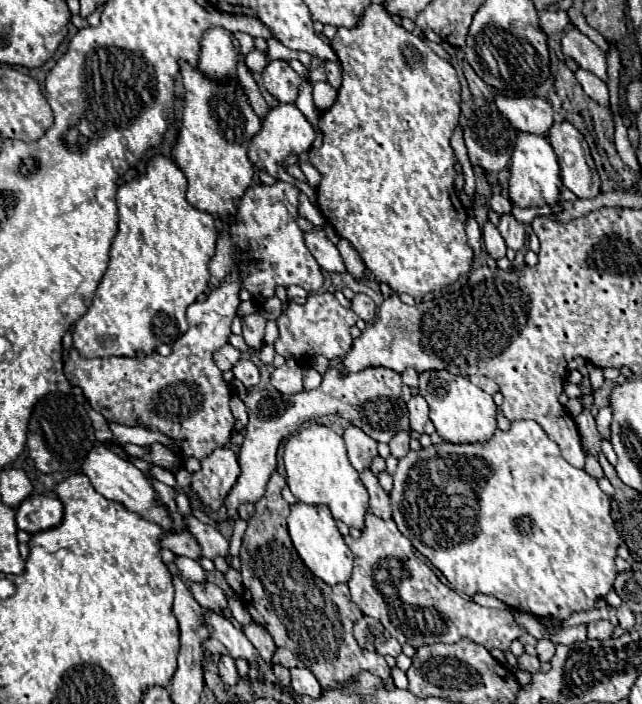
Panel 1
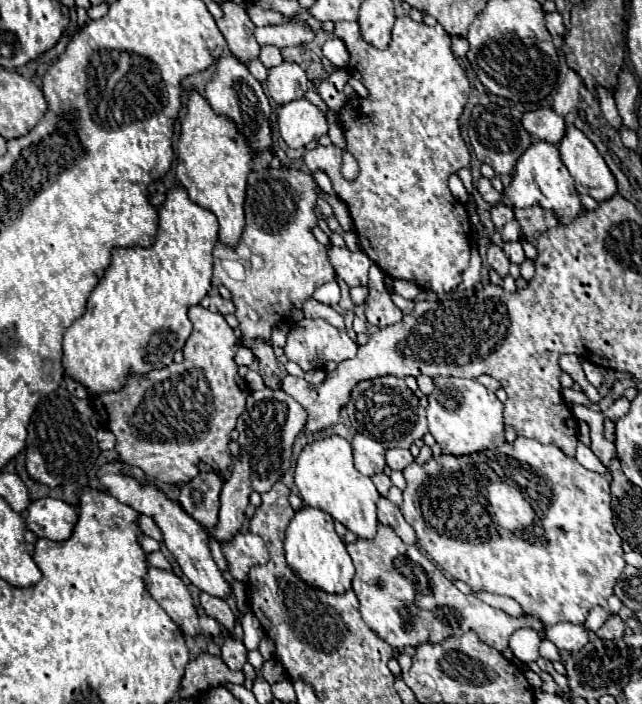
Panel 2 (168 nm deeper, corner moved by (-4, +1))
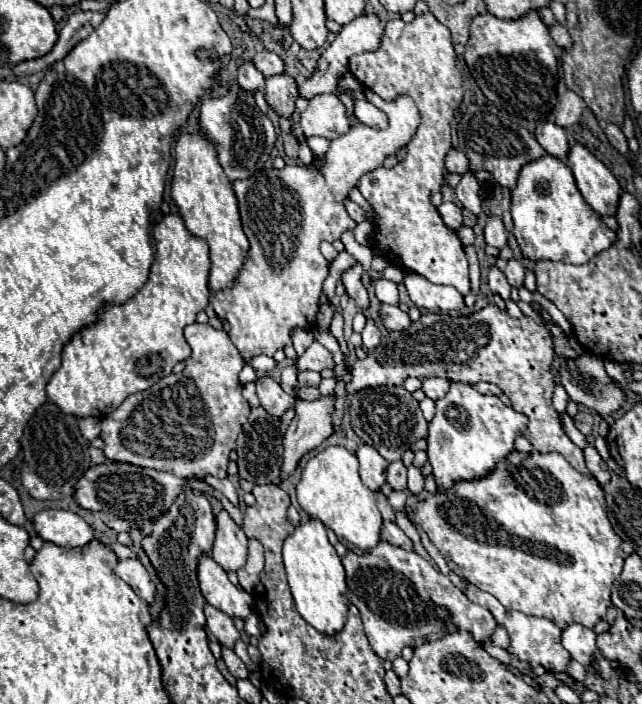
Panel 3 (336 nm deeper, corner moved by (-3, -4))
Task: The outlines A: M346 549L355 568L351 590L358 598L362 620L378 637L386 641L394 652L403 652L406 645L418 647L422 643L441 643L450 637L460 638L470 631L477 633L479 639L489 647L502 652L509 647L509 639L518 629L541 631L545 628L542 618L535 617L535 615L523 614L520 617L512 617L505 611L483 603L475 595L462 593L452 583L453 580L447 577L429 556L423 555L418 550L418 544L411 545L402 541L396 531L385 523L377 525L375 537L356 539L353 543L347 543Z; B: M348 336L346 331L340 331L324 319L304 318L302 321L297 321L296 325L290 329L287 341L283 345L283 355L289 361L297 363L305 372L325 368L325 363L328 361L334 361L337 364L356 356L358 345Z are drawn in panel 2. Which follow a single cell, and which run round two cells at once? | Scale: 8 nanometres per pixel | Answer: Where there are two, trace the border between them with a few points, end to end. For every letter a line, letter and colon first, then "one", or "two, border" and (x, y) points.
A: one
B: one

